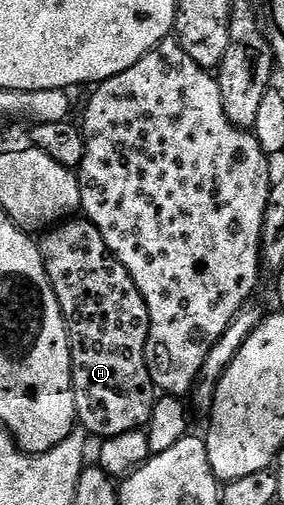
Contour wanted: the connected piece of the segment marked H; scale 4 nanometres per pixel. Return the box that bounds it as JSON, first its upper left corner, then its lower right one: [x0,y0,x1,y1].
[41,219,156,439]

